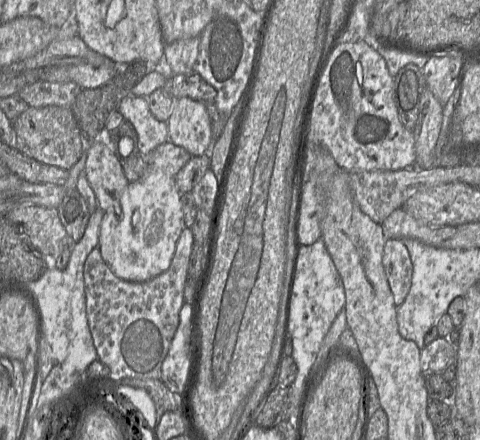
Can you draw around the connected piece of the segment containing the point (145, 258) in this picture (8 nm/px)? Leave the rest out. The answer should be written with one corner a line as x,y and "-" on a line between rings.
149,166
146,174
123,191
121,215
105,212
100,224
98,248
111,272
127,282
146,282
165,272
173,258
177,241
186,227
180,191
174,177

